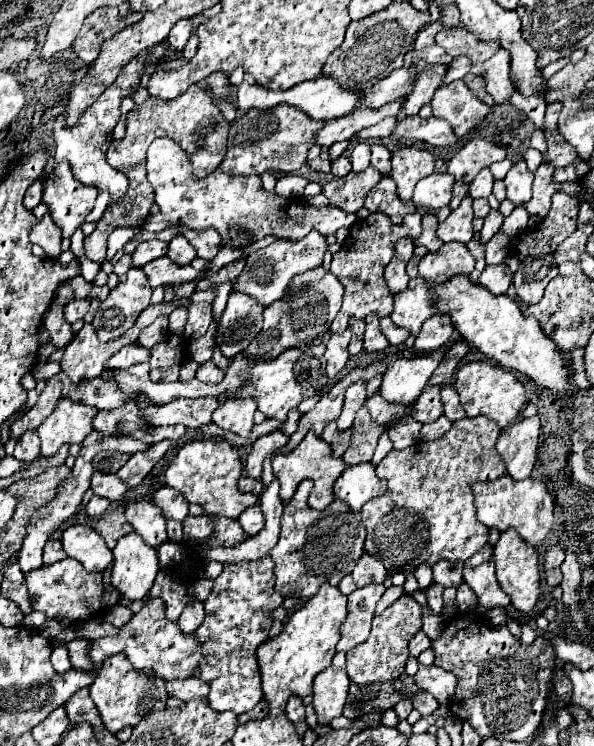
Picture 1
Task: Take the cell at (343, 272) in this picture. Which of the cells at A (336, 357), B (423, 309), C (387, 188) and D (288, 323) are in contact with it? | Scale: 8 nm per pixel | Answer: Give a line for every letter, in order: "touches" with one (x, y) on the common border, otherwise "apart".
A: touches (341, 332)
B: touches (393, 305)
C: touches (389, 217)
D: touches (342, 295)

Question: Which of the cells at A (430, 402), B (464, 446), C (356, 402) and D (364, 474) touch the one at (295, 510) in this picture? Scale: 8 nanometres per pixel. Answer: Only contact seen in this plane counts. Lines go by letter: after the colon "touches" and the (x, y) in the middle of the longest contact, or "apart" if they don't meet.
A: apart
B: touches (365, 530)
C: apart
D: touches (347, 504)

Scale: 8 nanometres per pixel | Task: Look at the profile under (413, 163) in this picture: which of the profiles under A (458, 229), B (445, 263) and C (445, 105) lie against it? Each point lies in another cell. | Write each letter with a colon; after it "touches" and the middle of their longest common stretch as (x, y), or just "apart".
A: apart
B: apart
C: apart

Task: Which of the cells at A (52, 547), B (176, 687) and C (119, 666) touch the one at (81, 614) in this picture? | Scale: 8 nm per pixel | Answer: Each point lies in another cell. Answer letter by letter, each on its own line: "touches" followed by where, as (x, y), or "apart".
A: touches (54, 563)
B: apart
C: apart

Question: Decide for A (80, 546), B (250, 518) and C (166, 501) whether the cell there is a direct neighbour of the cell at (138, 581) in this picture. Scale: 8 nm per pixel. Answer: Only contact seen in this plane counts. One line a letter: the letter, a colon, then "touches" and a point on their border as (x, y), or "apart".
A: touches (112, 556)
B: apart
C: apart

